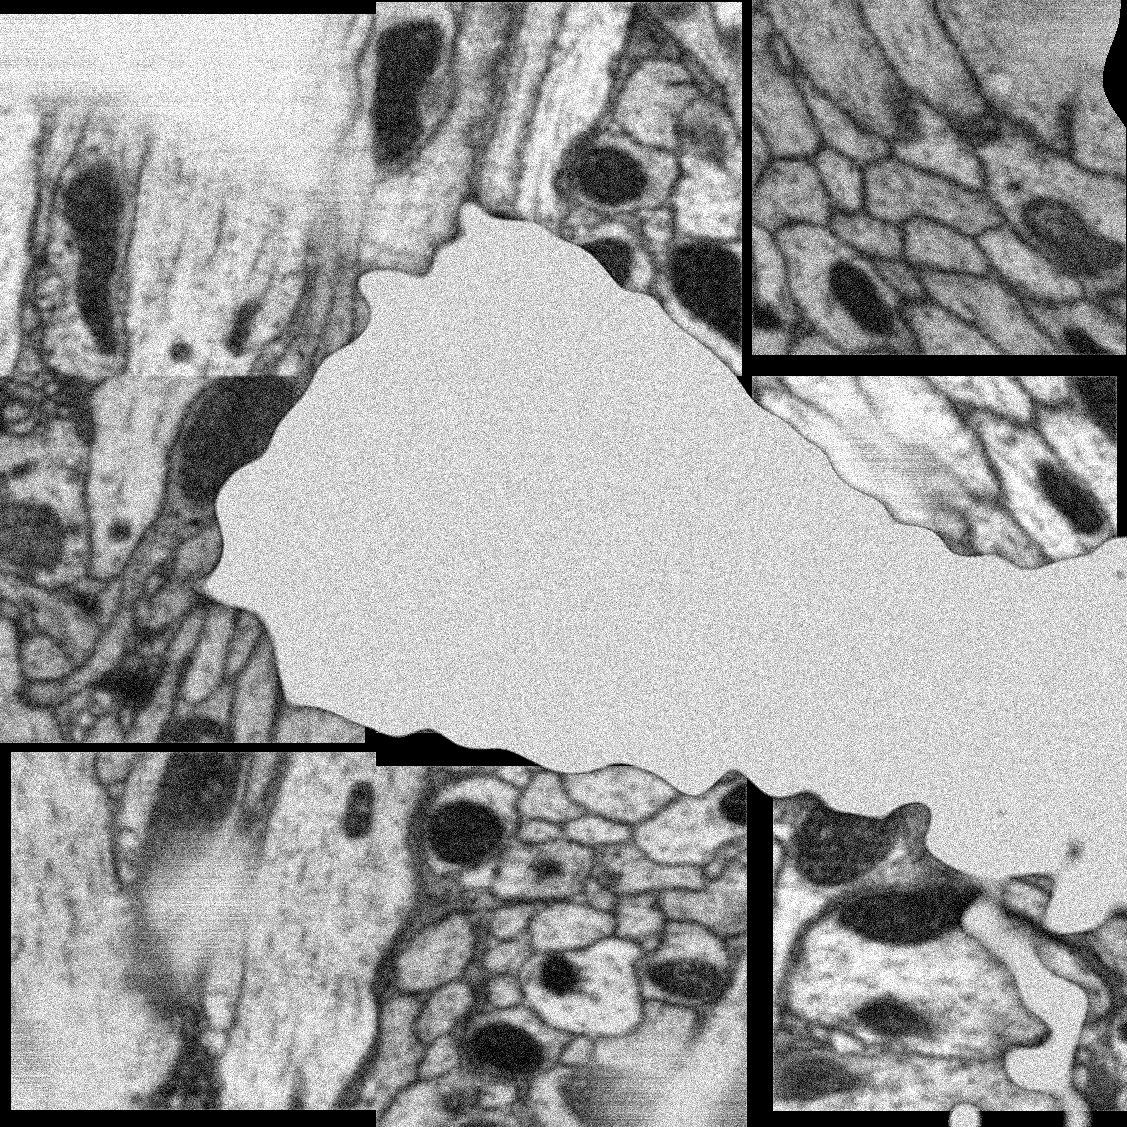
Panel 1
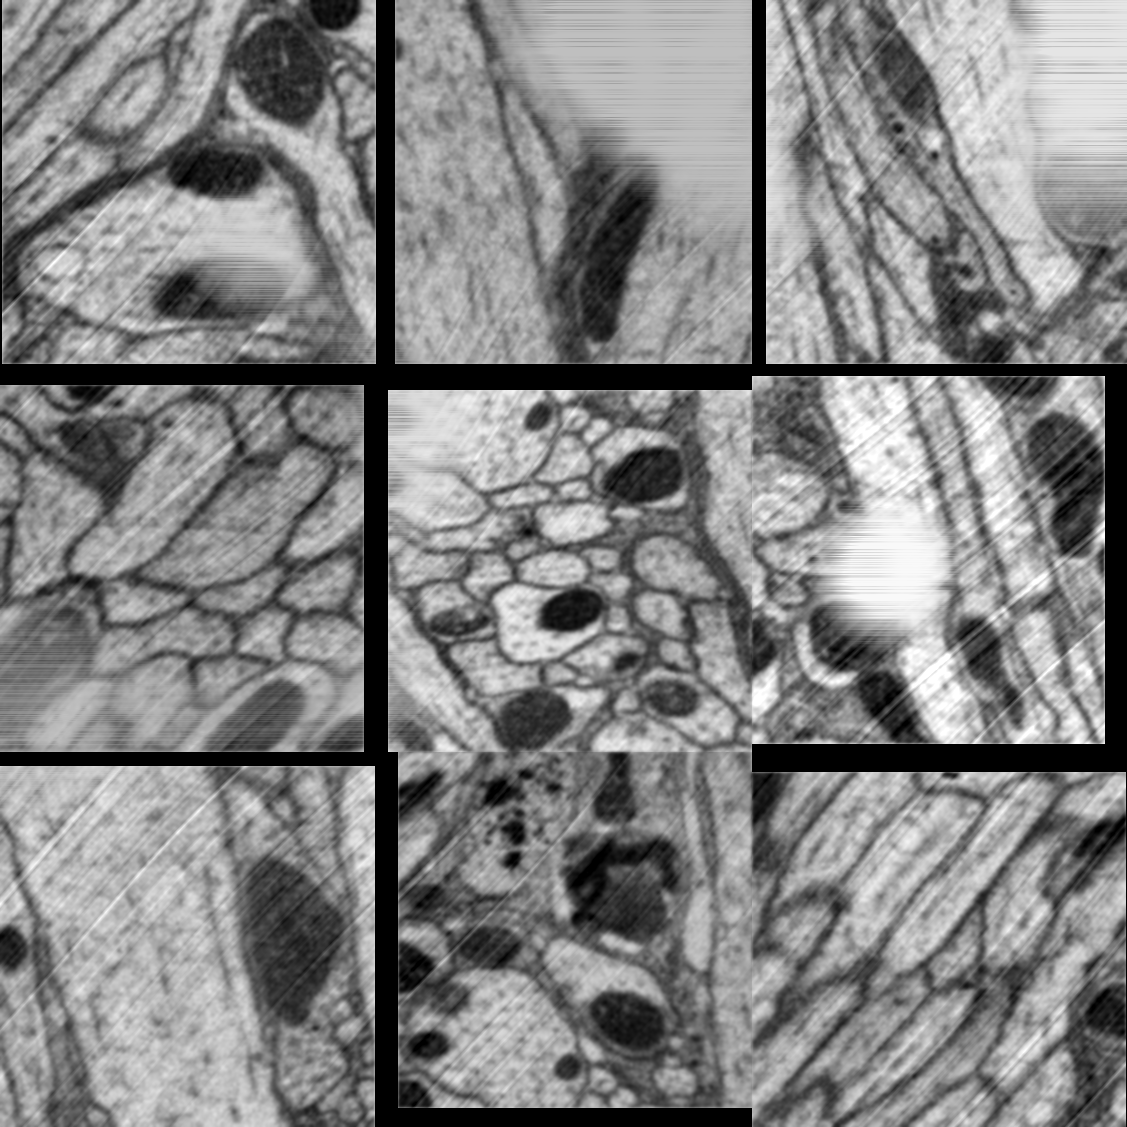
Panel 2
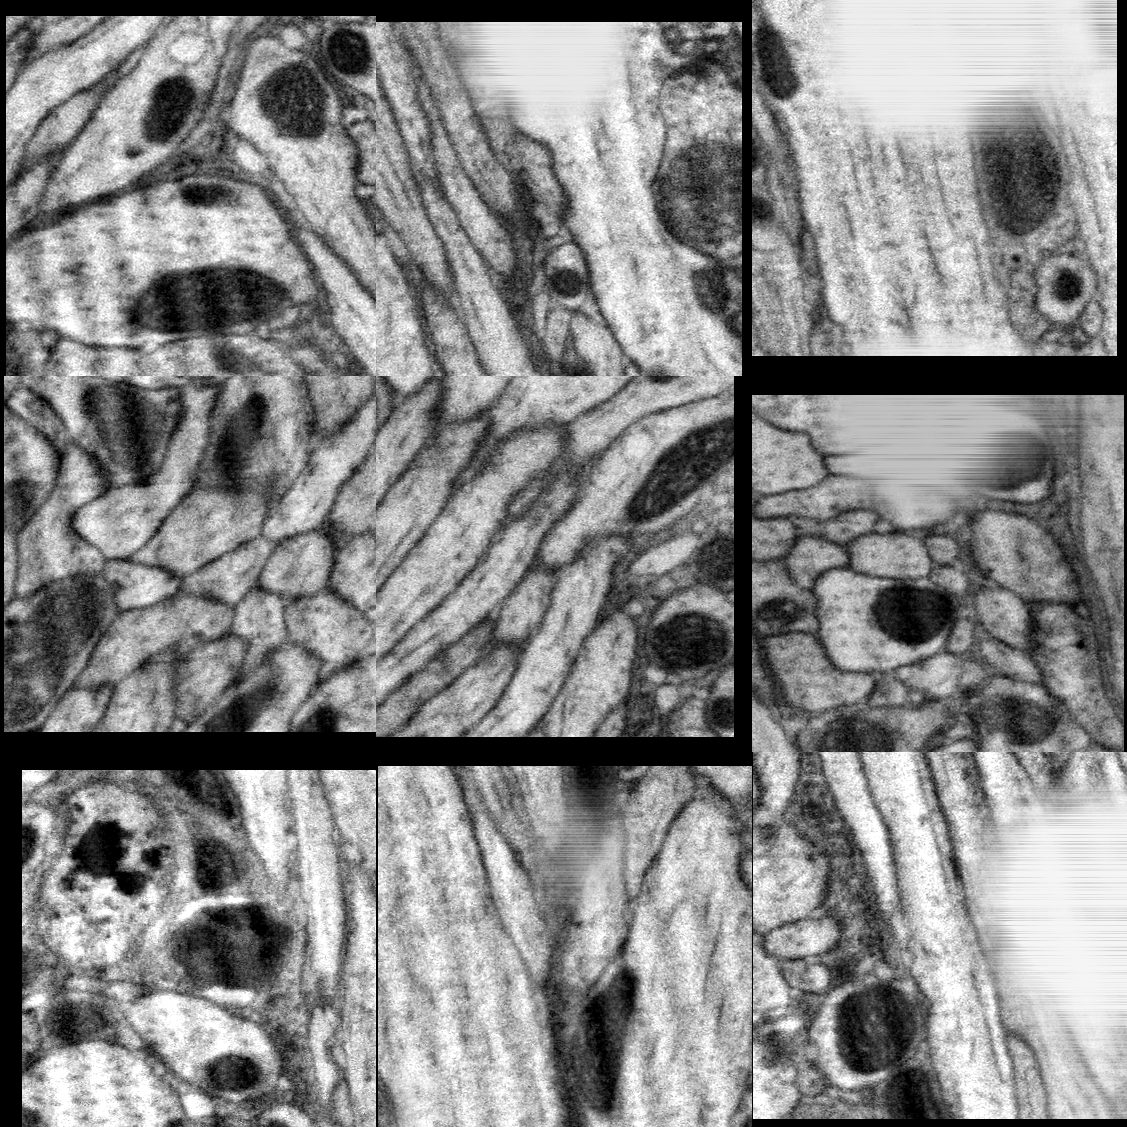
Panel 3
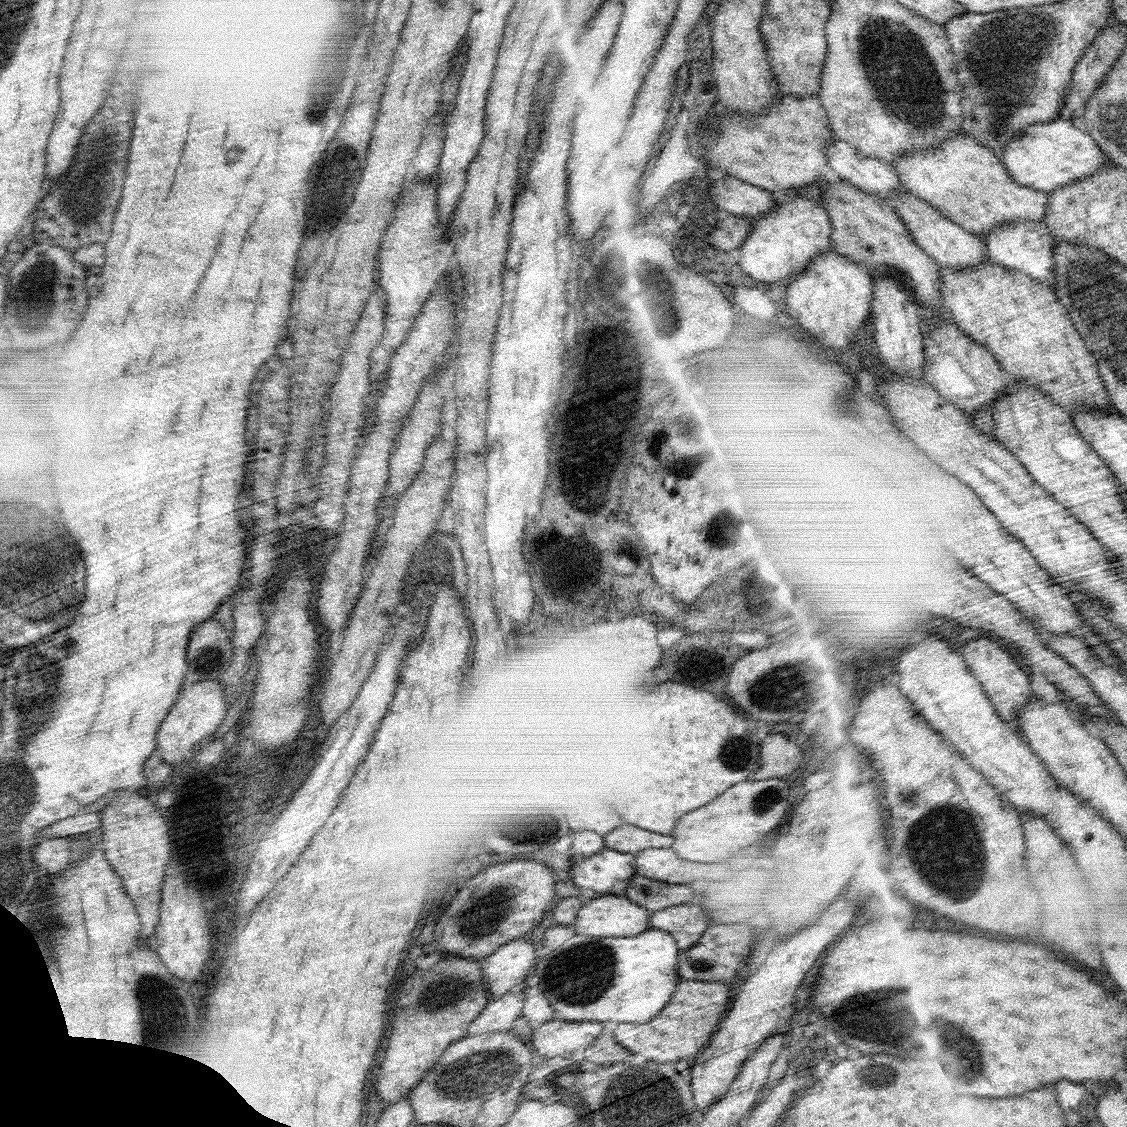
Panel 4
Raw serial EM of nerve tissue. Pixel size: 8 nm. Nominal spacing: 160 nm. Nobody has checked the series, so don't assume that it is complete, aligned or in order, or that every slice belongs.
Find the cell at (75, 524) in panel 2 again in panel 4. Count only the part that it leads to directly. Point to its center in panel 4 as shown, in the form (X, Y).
(1103, 213)

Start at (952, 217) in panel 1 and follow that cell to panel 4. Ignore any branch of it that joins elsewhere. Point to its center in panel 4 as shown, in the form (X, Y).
(1031, 336)

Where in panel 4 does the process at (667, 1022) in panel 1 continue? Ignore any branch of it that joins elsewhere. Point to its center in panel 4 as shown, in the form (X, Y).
(684, 1027)

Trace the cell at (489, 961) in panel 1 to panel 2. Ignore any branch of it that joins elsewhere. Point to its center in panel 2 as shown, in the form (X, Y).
(617, 586)

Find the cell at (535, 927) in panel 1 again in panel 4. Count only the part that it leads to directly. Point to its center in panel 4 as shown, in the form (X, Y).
(612, 916)

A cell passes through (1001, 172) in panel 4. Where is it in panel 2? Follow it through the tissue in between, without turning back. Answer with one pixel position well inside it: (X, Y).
(237, 537)

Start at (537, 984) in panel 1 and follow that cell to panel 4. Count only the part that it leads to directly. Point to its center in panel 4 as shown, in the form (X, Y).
(632, 978)

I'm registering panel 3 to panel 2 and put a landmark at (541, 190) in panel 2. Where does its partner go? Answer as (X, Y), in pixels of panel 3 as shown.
(535, 974)

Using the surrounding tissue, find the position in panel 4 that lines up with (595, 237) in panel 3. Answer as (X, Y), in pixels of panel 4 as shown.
(165, 613)

